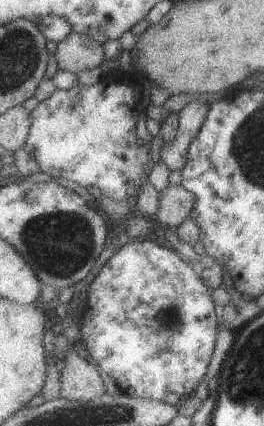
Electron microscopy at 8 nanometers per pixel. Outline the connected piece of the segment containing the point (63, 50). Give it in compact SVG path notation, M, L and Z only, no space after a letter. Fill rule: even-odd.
M75 32L57 44L55 54L59 69L73 73L95 69L105 61L105 49L101 42Z

